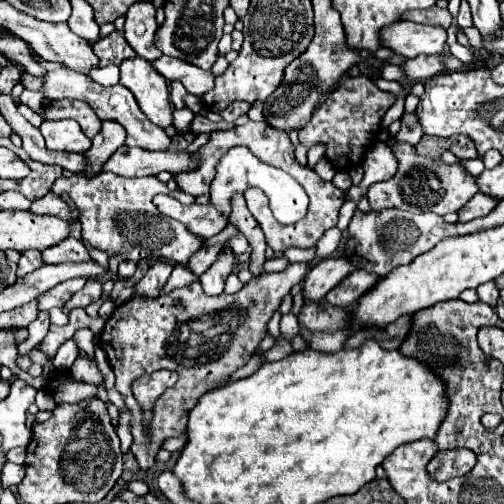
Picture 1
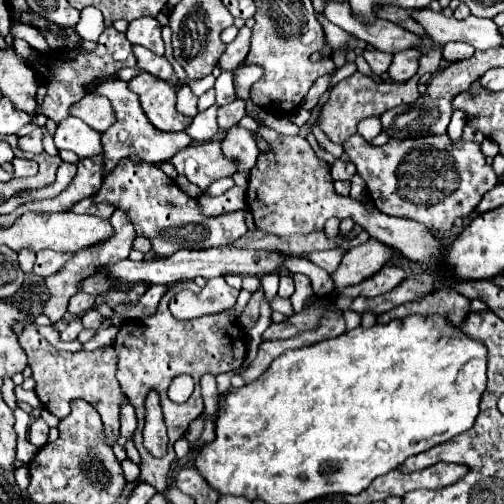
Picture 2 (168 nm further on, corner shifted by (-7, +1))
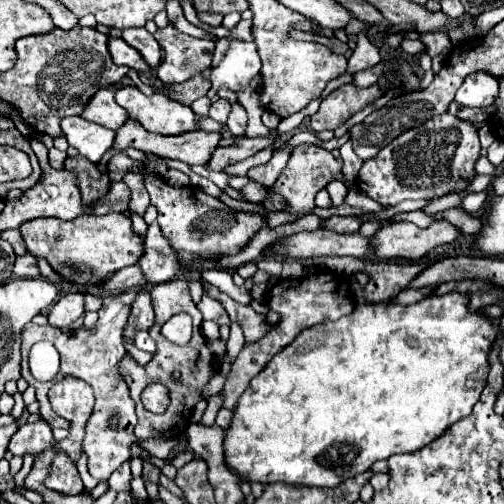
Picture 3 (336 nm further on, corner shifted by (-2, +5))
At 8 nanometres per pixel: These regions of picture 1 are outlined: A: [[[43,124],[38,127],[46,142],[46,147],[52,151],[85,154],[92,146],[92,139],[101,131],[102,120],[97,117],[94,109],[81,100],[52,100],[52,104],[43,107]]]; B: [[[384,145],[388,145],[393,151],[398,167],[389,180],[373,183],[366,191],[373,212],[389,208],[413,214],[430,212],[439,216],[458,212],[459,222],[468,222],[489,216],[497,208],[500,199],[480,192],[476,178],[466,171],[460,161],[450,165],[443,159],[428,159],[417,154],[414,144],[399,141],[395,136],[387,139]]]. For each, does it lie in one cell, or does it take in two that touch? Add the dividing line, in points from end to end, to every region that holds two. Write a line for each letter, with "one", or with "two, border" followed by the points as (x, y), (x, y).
A: two, border (45, 119), (72, 118), (91, 140)
B: two, border (480, 192), (477, 192), (457, 211)

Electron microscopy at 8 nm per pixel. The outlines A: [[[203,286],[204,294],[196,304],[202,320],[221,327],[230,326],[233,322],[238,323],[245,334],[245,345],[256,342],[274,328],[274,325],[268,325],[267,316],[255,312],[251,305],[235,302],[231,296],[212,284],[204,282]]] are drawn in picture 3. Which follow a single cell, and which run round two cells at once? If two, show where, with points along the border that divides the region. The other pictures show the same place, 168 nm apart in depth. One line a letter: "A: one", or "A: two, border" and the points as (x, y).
A: two, border (204, 293), (207, 293), (220, 303), (231, 322)

